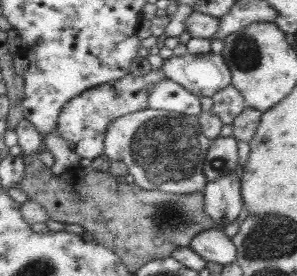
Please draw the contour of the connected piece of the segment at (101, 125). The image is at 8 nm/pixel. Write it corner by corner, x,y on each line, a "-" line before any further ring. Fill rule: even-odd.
151,69
148,74
134,76
127,73
123,78
111,83
94,86
74,96
61,109
56,131
64,138
81,158
94,159
104,154
104,138
110,124
120,116
145,110
148,107
148,98
151,89
166,78
163,71

